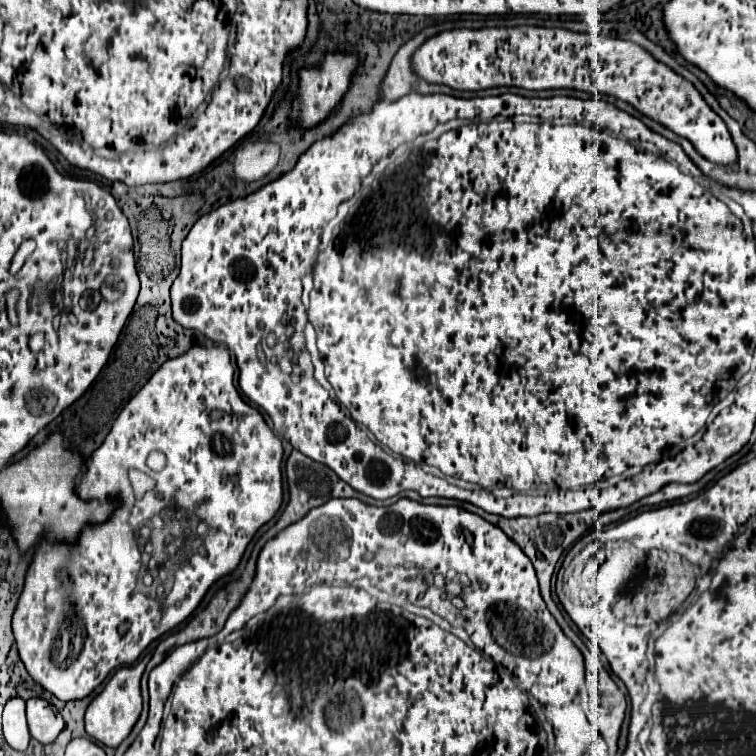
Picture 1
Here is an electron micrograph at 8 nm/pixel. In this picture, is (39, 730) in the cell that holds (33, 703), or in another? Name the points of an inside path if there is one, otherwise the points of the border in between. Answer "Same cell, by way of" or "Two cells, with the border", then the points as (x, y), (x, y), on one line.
Same cell, by way of (32, 718)

